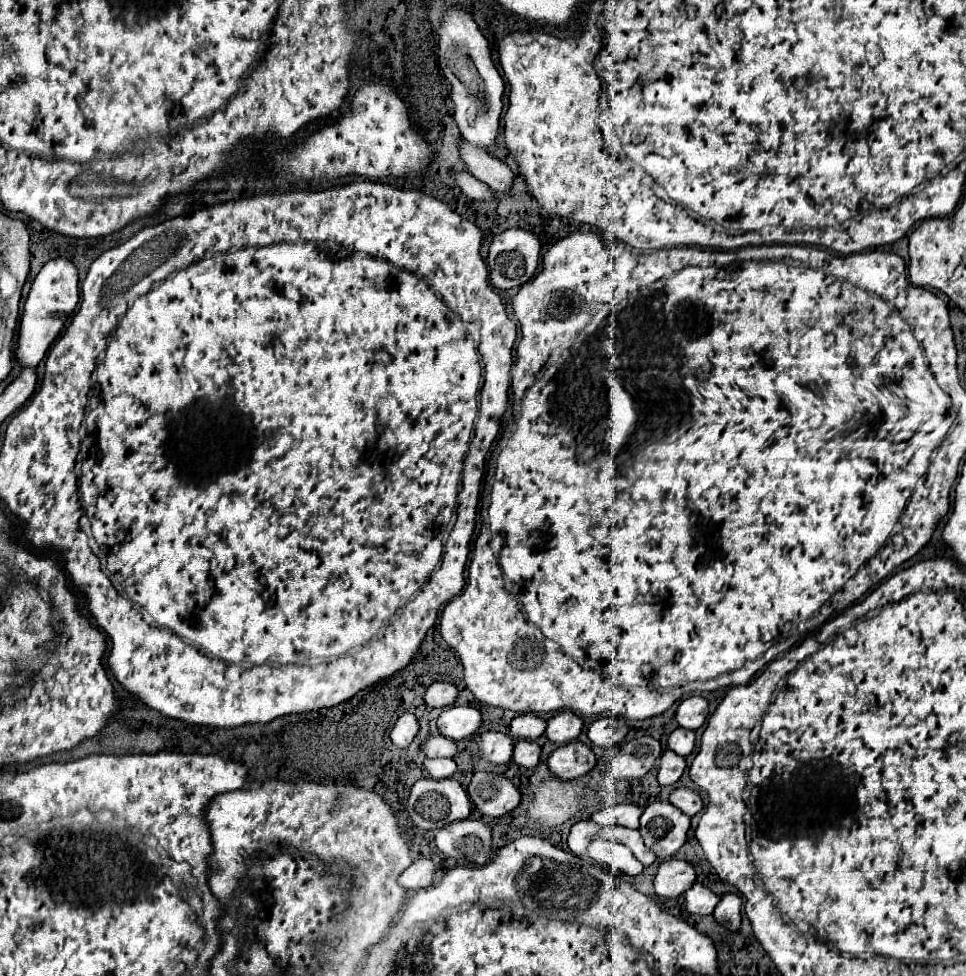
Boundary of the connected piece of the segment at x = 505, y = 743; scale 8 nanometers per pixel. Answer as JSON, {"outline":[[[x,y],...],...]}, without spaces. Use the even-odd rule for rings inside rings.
{"outline":[[[486,731],[478,739],[480,755],[494,765],[508,763],[512,759],[512,747],[514,747],[514,741],[508,735],[498,731]]]}

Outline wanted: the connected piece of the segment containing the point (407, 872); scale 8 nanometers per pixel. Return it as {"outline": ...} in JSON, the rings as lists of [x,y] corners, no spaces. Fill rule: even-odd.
{"outline":[[[414,861],[408,869],[404,869],[398,877],[400,887],[404,889],[424,889],[430,887],[434,881],[436,867],[432,861]]]}

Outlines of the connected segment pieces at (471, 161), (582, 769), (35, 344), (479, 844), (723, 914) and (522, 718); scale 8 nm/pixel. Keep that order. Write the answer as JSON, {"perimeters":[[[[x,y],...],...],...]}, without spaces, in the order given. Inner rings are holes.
{"perimeters":[[[[464,137],[458,139],[458,145],[460,145],[462,161],[466,163],[468,171],[476,179],[486,183],[492,191],[502,191],[502,193],[510,191],[510,187],[512,187],[512,171],[508,169],[506,163],[492,157],[486,149],[474,147]]],[[[580,741],[562,745],[548,757],[550,771],[560,779],[582,777],[594,767],[594,763],[596,759],[594,759],[592,749]]],[[[52,259],[48,261],[42,271],[36,275],[32,289],[28,293],[28,299],[24,303],[24,313],[20,321],[18,341],[14,349],[14,357],[20,363],[20,367],[38,367],[38,363],[44,359],[48,347],[52,341],[60,335],[66,319],[72,315],[72,311],[78,305],[78,271],[72,261],[68,259]]],[[[454,821],[448,827],[442,827],[434,843],[440,853],[462,861],[464,865],[484,865],[490,859],[490,841],[492,833],[490,827],[482,821]]],[[[734,893],[722,895],[722,899],[720,899],[720,903],[718,903],[716,911],[714,911],[714,917],[728,931],[738,931],[740,921],[742,921],[740,907],[742,907],[742,899],[738,895],[734,895]]],[[[524,713],[524,715],[516,715],[510,723],[510,733],[514,737],[520,737],[520,739],[528,739],[528,741],[534,741],[538,739],[546,729],[546,721],[532,715],[532,713]]]]}

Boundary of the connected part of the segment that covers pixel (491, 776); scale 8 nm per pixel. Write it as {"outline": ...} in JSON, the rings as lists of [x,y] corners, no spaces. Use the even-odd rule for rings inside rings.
{"outline":[[[474,773],[466,791],[476,809],[490,817],[502,817],[520,803],[520,791],[498,773]]]}

